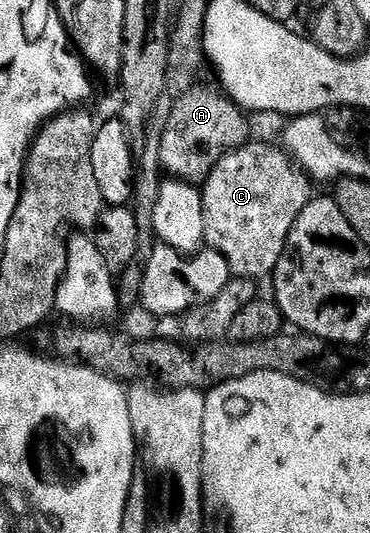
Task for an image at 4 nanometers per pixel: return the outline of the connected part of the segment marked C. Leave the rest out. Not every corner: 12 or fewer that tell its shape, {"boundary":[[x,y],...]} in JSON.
{"boundary":[[248,141],[202,184],[205,243],[232,276],[275,269],[313,180]]}

